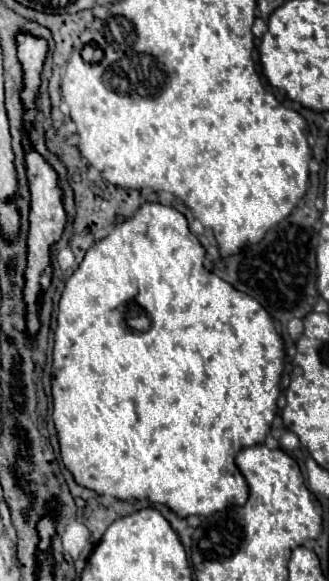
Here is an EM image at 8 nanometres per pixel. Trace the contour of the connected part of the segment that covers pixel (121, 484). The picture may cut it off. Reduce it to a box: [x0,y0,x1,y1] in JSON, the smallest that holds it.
[53,204,283,518]

